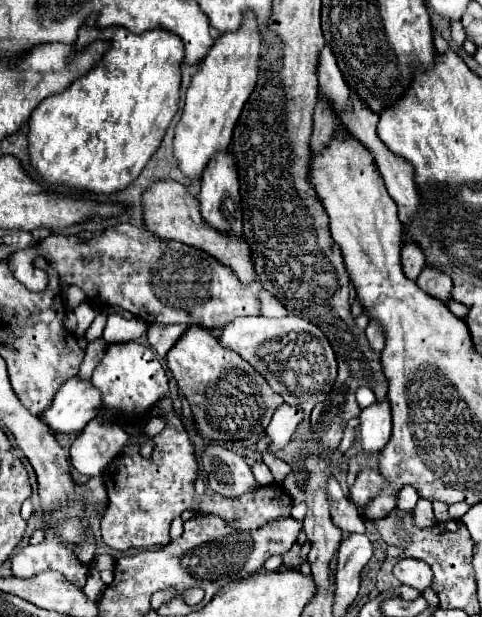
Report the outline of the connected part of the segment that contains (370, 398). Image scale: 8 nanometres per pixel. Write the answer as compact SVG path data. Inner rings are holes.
M362 386L362 388L356 392L356 402L358 402L358 406L360 406L360 408L368 408L370 404L374 404L374 402L376 402L374 392L372 392L368 386Z

